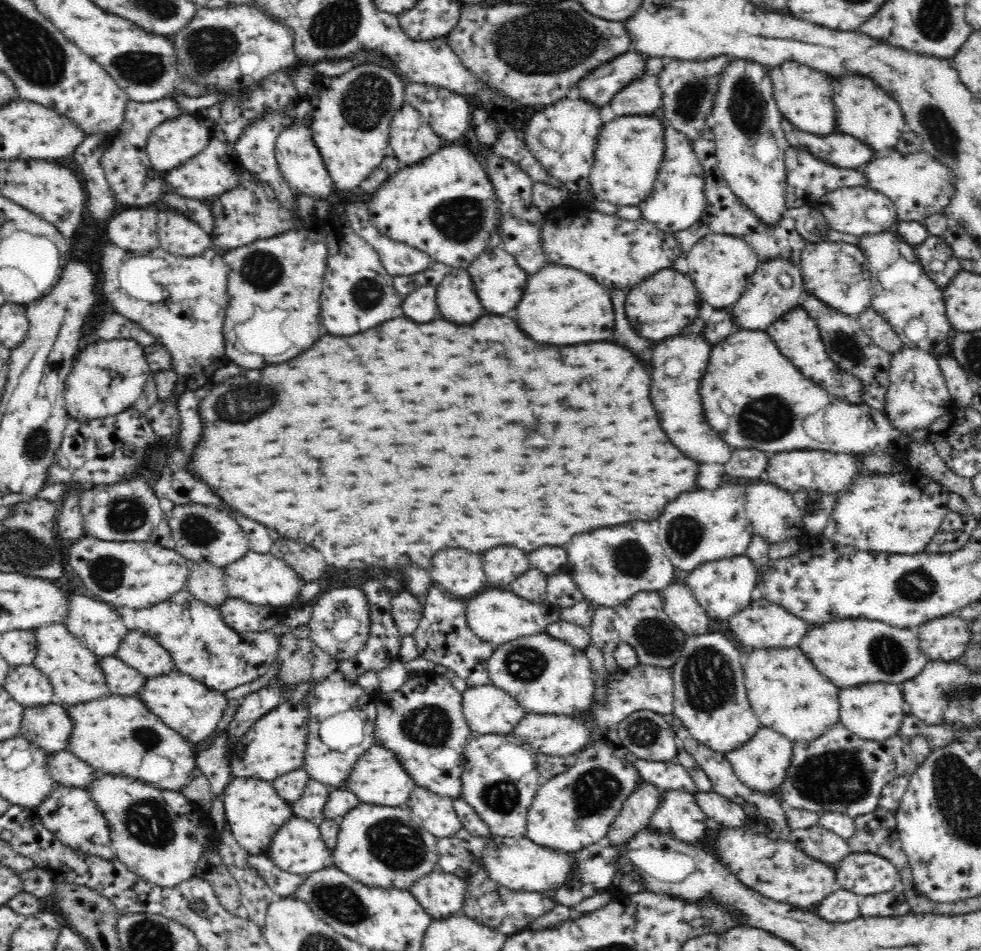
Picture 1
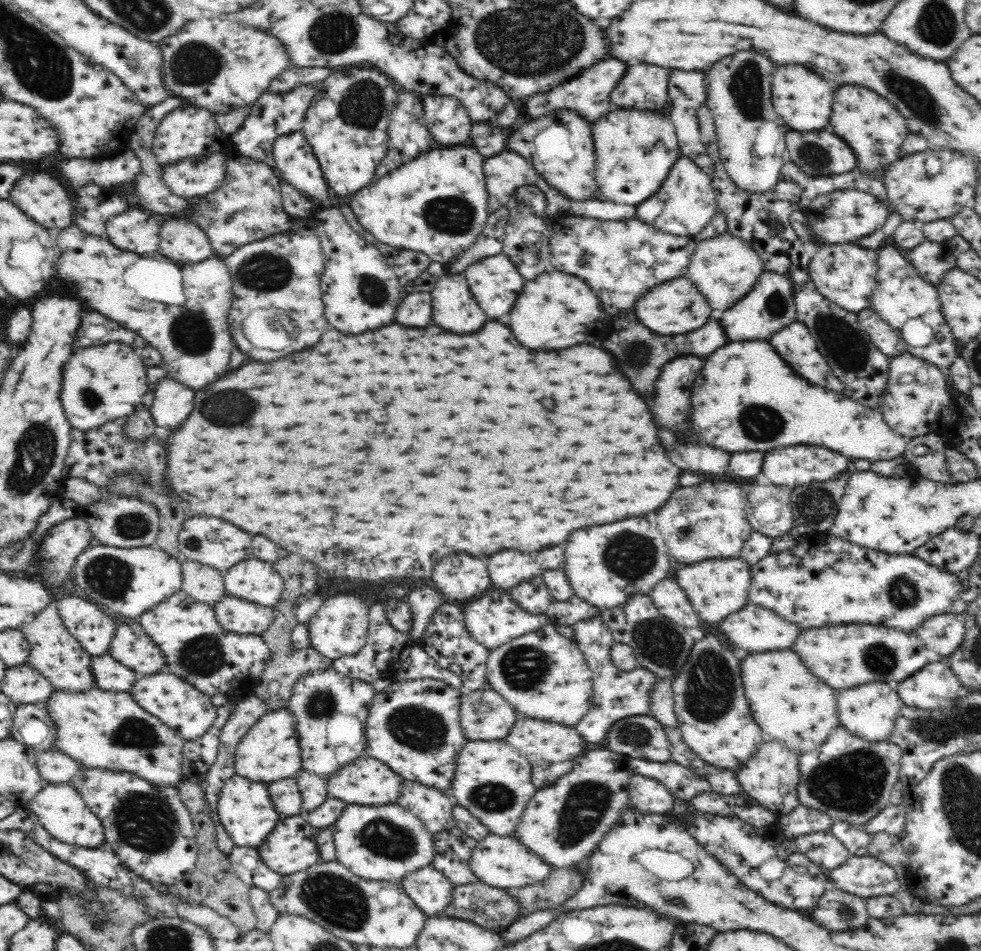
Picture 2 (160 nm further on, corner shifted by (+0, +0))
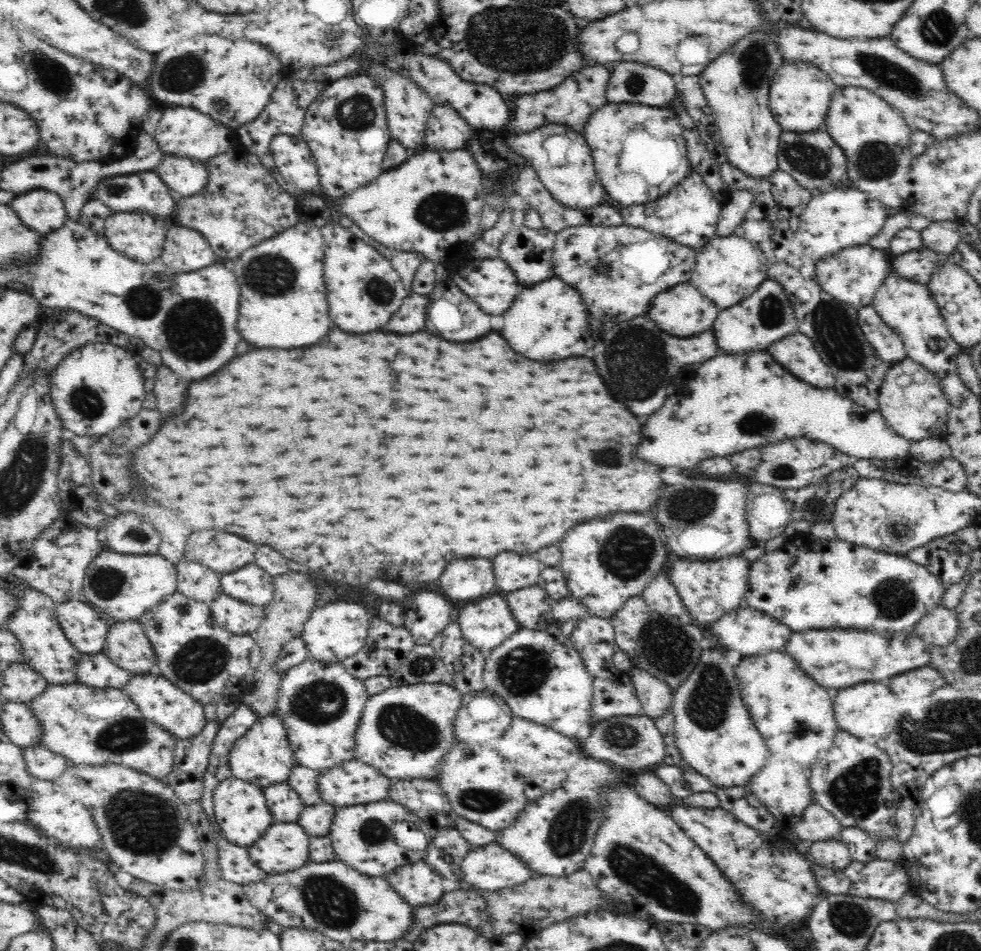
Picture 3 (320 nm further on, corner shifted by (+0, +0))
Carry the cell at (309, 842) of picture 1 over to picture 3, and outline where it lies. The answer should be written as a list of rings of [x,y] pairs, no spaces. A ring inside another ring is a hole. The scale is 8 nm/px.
[[[294,822],[272,823],[254,844],[250,844],[245,849],[255,868],[262,869],[268,875],[287,873],[309,862],[309,836]]]

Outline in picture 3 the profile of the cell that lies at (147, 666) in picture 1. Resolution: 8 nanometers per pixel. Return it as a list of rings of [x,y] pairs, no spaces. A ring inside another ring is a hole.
[[[136,621],[110,622],[103,654],[114,664],[132,674],[156,669],[155,653],[141,624]]]

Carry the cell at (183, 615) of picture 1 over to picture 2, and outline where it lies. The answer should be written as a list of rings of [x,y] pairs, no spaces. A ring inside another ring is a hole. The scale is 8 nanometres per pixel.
[[[182,590],[136,620],[163,653],[165,671],[190,683],[208,697],[222,694],[235,698],[252,694],[260,674],[271,659],[269,647],[260,635],[234,634],[223,630],[213,605],[197,601]]]

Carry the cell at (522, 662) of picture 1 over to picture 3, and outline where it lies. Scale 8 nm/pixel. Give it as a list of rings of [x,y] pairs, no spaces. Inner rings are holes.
[[[558,623],[542,631],[521,628],[485,655],[483,685],[506,702],[514,717],[538,722],[564,737],[583,734],[592,714],[594,686],[567,628]]]

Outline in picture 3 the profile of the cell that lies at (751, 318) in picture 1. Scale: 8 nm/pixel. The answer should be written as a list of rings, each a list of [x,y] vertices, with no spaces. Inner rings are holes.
[[[767,279],[748,298],[742,299],[735,308],[728,307],[718,314],[714,322],[714,336],[718,348],[728,354],[766,351],[773,342],[782,340],[789,334],[798,333],[798,323],[791,303],[783,286]]]

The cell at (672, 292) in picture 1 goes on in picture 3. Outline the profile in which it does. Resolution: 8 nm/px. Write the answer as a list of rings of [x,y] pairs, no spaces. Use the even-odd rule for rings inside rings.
[[[691,282],[678,284],[670,287],[664,292],[658,293],[651,302],[650,310],[648,310],[648,318],[659,326],[662,330],[666,330],[672,336],[694,336],[700,332],[706,332],[712,328],[716,316],[718,316],[718,308],[714,306],[708,297],[703,295]]]

